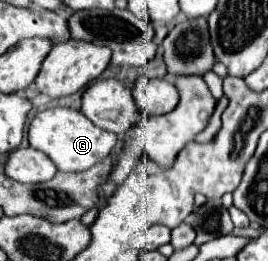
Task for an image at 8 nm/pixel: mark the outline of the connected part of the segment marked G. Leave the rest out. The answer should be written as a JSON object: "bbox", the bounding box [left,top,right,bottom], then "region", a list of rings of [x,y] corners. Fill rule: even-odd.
{"bbox":[27,108,117,172],"region":[[[47,108],[41,110],[27,130],[29,146],[47,154],[59,172],[83,172],[105,160],[117,144],[117,134],[95,126],[87,116],[73,108]]]}

